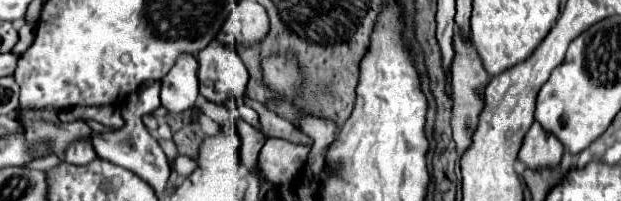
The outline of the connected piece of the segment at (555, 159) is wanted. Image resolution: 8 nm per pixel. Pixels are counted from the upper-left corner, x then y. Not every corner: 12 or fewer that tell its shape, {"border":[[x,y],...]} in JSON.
{"border":[[533,122],[519,160],[527,168],[557,166],[565,146]]}

